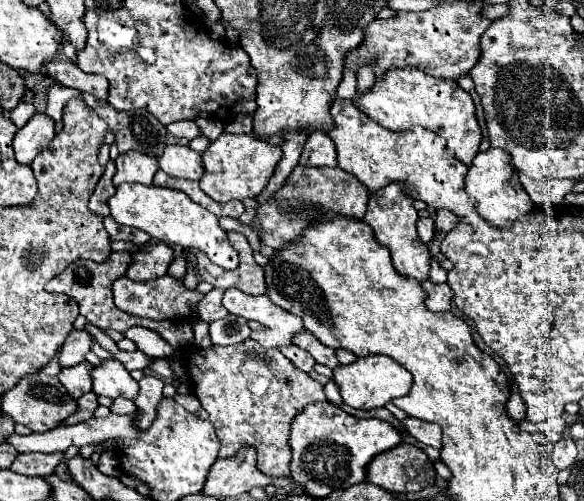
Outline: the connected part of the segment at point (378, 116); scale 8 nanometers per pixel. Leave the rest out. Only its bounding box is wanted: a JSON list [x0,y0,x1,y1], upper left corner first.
[353,68,481,166]

